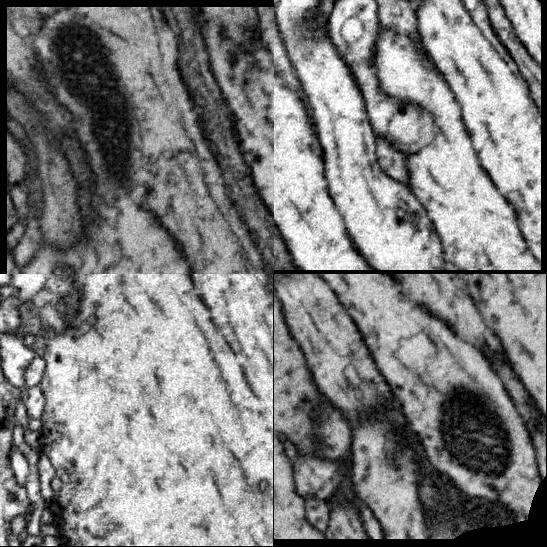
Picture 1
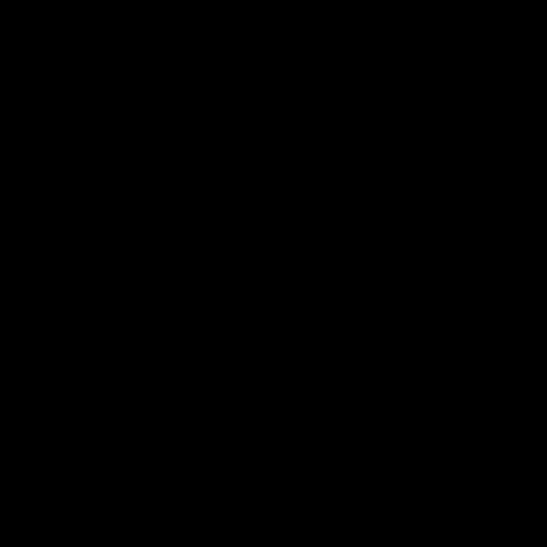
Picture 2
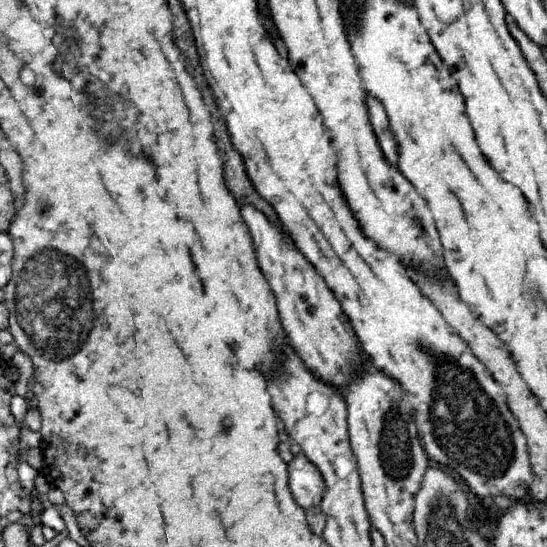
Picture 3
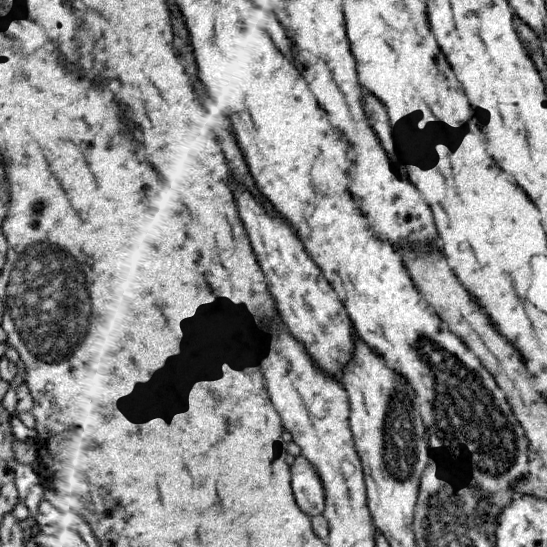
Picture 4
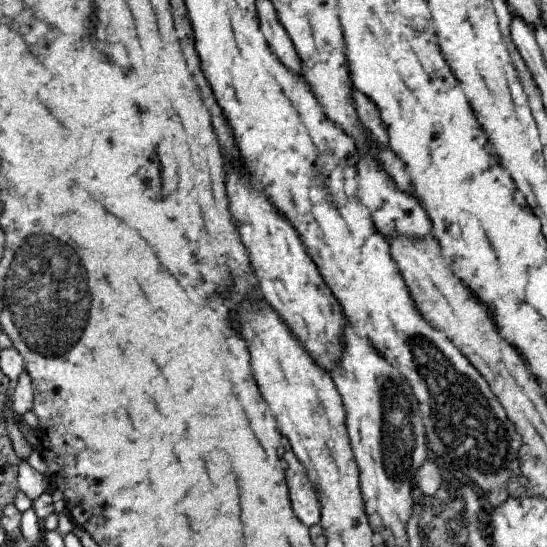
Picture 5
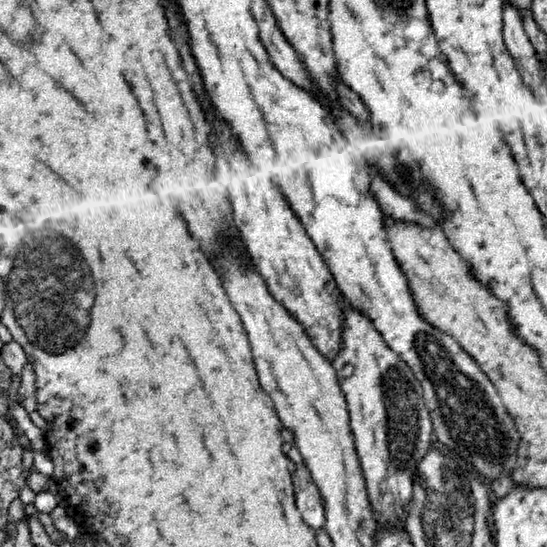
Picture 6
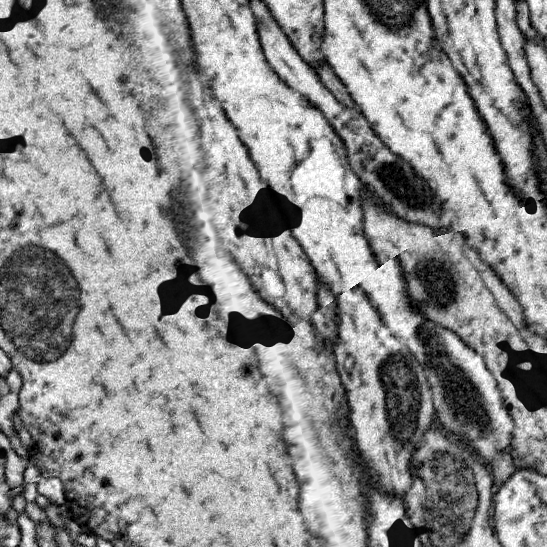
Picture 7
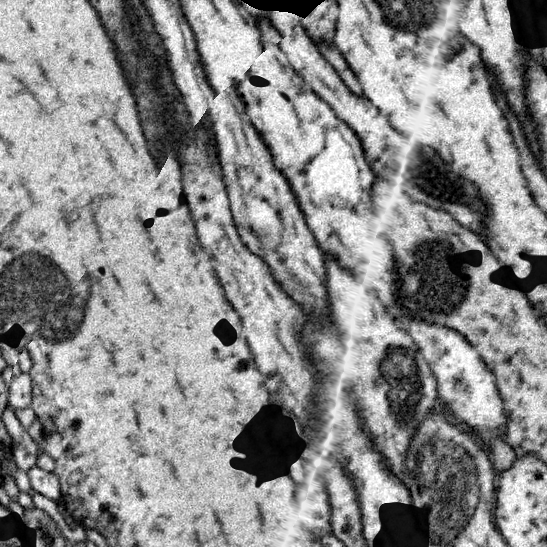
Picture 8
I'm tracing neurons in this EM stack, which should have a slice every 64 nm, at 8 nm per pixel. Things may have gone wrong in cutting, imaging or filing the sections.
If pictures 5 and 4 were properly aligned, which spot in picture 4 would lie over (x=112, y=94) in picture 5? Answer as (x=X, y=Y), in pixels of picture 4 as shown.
(x=110, y=100)

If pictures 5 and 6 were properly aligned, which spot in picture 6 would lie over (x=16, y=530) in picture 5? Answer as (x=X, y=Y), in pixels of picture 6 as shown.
(x=22, y=528)

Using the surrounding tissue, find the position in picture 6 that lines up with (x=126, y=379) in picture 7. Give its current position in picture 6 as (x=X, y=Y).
(x=139, y=367)

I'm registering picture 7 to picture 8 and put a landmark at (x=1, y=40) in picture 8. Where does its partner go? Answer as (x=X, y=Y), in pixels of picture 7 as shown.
(x=3, y=36)

